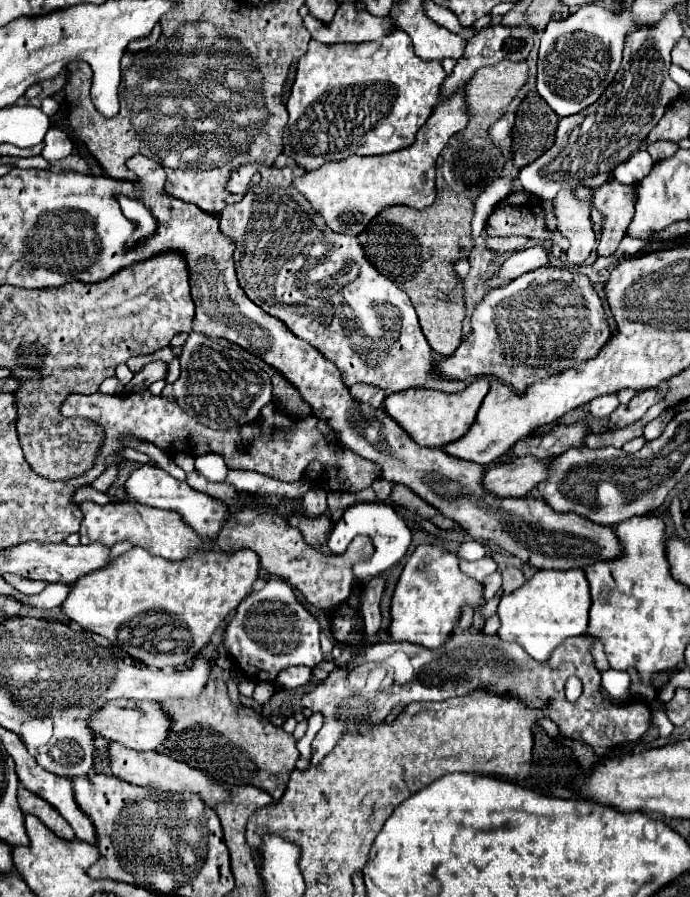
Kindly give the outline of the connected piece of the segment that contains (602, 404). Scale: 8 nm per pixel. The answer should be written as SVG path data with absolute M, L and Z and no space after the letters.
M614 393L612 395L600 395L600 397L590 401L590 413L594 417L608 417L618 405L620 405L620 401Z

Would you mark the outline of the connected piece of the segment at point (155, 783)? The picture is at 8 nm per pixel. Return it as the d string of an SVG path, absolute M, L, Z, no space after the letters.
M108 741L108 759L110 759L110 773L116 775L122 781L128 781L132 785L140 785L140 787L152 787L152 789L160 789L160 791L190 791L202 797L202 801L208 807L216 807L216 803L222 803L222 799L226 799L230 793L224 785L214 783L208 775L204 775L202 771L190 769L186 763L172 759L170 755L162 755L156 751L134 751L128 749L120 743L112 743Z

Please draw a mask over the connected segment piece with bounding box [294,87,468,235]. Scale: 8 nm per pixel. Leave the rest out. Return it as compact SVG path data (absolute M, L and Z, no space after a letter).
M460 87L446 101L440 101L434 107L428 123L416 135L416 141L396 153L376 155L376 157L348 157L344 161L324 163L316 171L294 179L294 187L306 195L312 207L324 217L326 225L334 233L360 235L366 225L386 207L406 205L412 209L426 209L434 203L436 197L436 159L448 139L454 133L464 131L468 125L468 105L466 93Z

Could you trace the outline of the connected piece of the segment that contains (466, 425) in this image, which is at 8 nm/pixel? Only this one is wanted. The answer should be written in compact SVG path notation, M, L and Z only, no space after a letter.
M486 377L474 379L462 393L444 393L436 389L412 387L412 389L392 393L390 397L386 397L384 409L418 445L442 447L450 441L460 439L470 429L484 395L488 393L488 387L490 383Z

